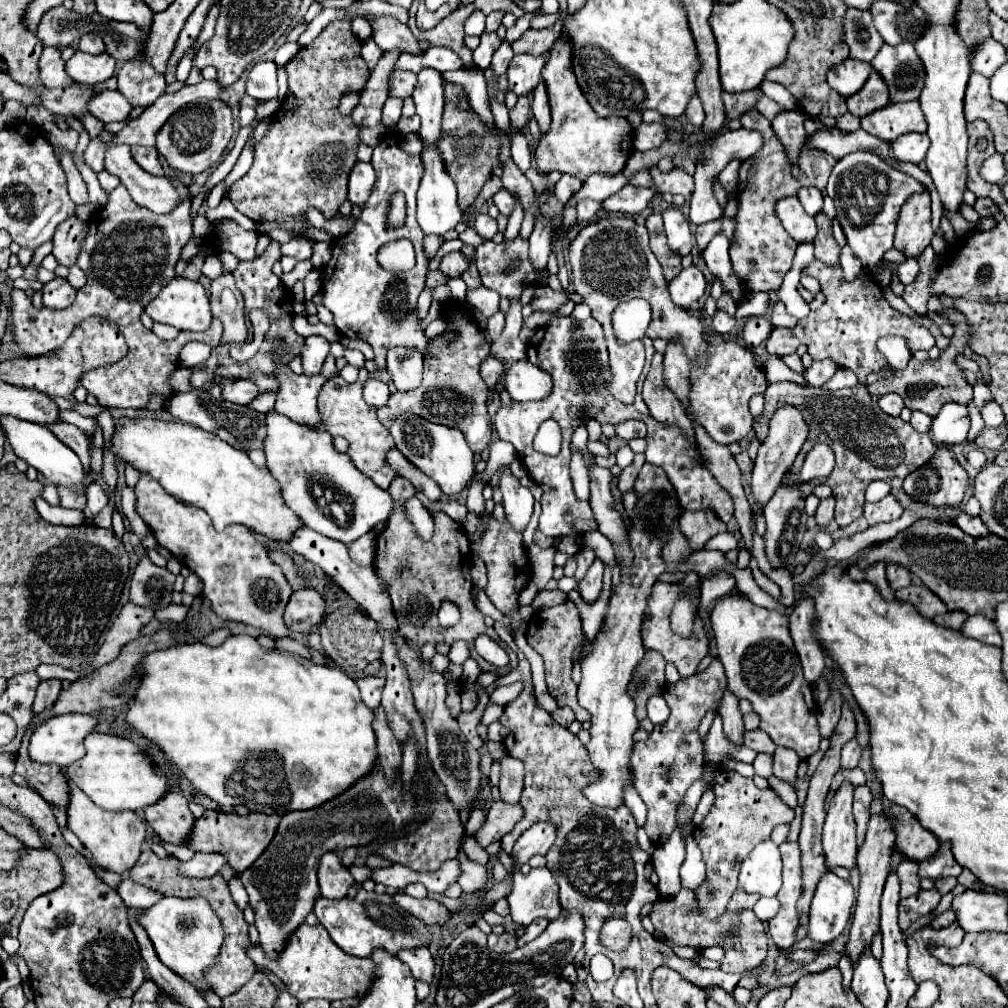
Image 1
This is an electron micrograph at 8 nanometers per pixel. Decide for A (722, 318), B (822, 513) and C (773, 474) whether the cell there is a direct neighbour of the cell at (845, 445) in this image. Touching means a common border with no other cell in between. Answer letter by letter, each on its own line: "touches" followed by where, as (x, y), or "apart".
A: apart
B: touches (834, 505)
C: touches (803, 417)

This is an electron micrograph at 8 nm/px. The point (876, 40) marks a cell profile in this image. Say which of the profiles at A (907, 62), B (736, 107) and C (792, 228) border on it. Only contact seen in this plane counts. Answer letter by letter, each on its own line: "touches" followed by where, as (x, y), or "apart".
A: touches (876, 53)
B: apart
C: apart

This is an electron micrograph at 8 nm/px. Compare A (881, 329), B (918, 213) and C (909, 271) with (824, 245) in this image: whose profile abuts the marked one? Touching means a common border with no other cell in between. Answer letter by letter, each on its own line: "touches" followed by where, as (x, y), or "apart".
A: touches (826, 263)
B: apart
C: apart

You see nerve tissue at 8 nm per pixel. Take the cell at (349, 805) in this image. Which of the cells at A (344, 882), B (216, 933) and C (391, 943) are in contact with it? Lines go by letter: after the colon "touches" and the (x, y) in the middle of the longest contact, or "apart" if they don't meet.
A: touches (317, 869)
B: apart
C: touches (314, 903)

